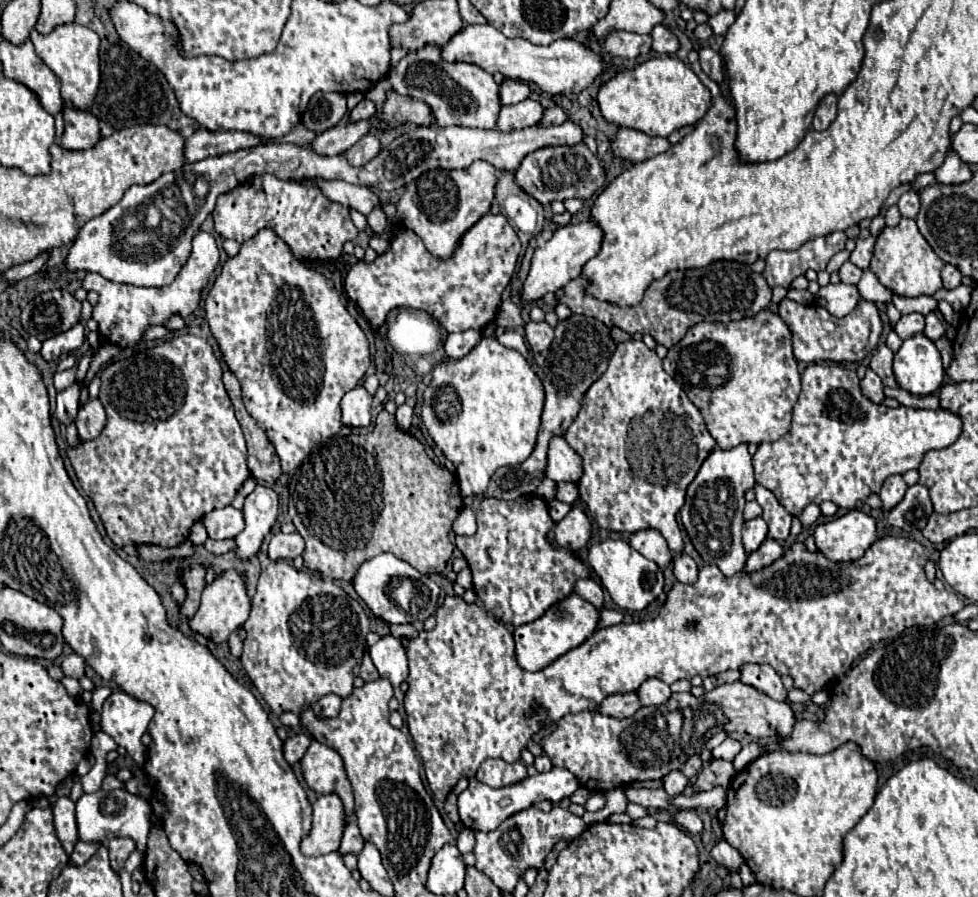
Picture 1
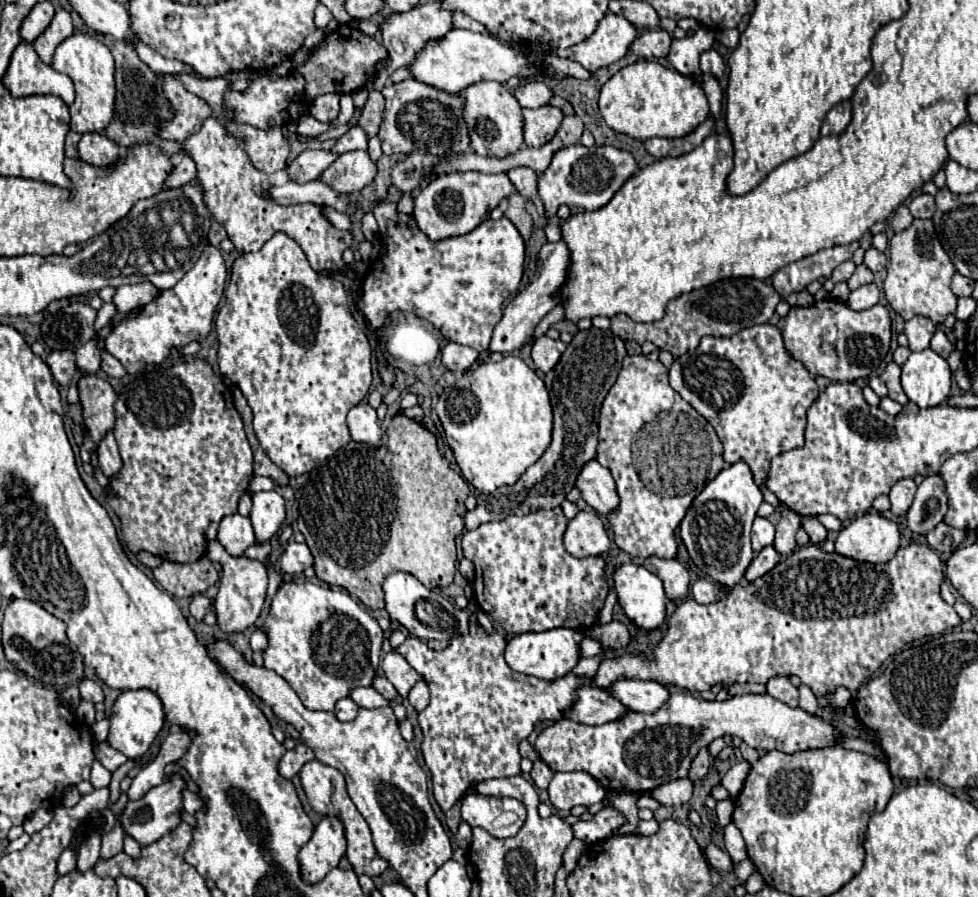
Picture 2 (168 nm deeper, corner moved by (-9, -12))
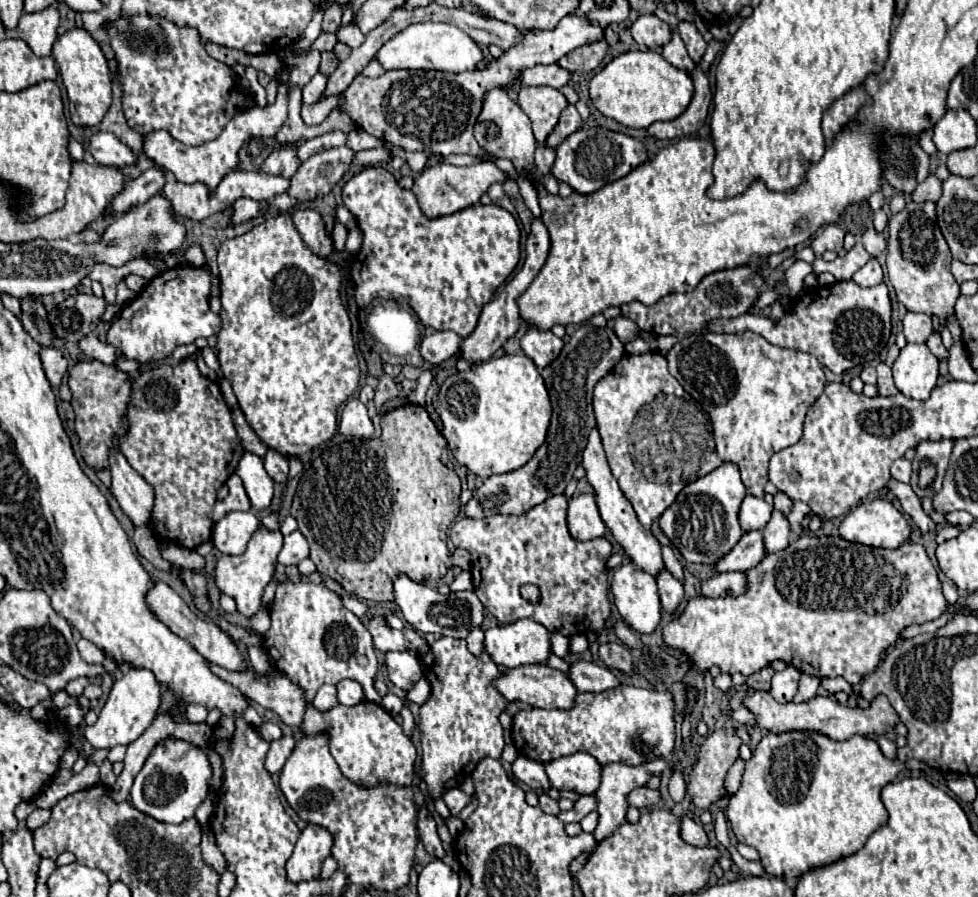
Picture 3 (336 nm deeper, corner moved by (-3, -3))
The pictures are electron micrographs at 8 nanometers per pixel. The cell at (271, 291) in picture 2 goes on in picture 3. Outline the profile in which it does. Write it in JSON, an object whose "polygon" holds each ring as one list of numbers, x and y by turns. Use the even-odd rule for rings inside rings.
{"polygon":[[276,214,266,218,262,224,254,226,250,232,226,240,220,250,218,250,218,278,220,278,220,318,222,318,222,330,218,332,218,360,220,360,220,370,224,374,224,378,230,380,234,394,238,398,238,404,246,416,246,422,250,424,250,428,258,434,258,438,272,450,280,452,282,456,302,456,308,450,328,442,330,438,334,438,336,430,338,430,338,406,352,396,352,392,358,388,358,378,360,378,360,364,358,364,358,356,356,356,356,348,354,348,354,340,352,340,352,332,350,332,350,318,348,312,342,306,340,300,340,274,338,268,324,260,314,256,302,242,298,230,294,228,292,220,288,214]]}

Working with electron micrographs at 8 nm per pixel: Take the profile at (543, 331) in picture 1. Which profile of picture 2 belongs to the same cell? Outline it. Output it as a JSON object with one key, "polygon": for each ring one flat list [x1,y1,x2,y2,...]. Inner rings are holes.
{"polygon":[[542,335,542,337,534,339,532,359,534,359,536,369,540,369,544,373,550,371,558,363,564,349,566,349,566,345,560,339,550,339,548,335]]}

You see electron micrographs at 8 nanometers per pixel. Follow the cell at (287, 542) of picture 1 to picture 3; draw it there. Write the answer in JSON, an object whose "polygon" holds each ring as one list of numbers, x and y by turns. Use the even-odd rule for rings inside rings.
{"polygon":[[298,530,288,534,288,536,284,536,284,546,282,546,280,554,278,554,278,562,280,564,284,564,284,566,298,564,306,556,308,556,308,542]]}

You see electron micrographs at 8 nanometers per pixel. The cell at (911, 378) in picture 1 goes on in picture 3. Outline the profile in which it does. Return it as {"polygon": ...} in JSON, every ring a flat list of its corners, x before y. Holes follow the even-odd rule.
{"polygon":[[906,344,892,364,896,388,910,398,926,400,938,382,938,358,926,344]]}

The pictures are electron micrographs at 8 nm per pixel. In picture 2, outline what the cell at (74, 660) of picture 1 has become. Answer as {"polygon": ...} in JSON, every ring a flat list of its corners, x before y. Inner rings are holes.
{"polygon":[[84,679,84,681,80,681,80,695,82,695,82,699,86,699,86,701,92,701,92,703,98,703,98,701,104,701,104,693,102,693,102,689,100,689,100,685,98,683,94,683,92,679]]}

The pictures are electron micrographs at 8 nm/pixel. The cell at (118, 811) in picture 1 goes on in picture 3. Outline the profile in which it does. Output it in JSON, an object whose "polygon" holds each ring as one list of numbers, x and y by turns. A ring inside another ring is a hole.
{"polygon":[[162,740,154,746,144,770,134,780,132,786,132,806,146,816,152,816,158,822,180,824,194,816,198,804,206,798,208,786,206,780,210,776,210,762,208,756,202,752,200,746,192,746,184,740]]}

